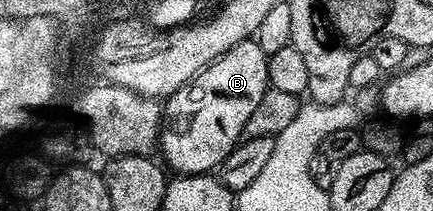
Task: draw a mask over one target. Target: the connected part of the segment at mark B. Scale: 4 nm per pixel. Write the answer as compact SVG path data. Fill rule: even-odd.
M254 38L245 39L166 100L157 147L163 150L162 162L171 166L176 176L214 172L214 167L218 168L244 138L245 121L249 121L257 101L269 90L267 56Z

